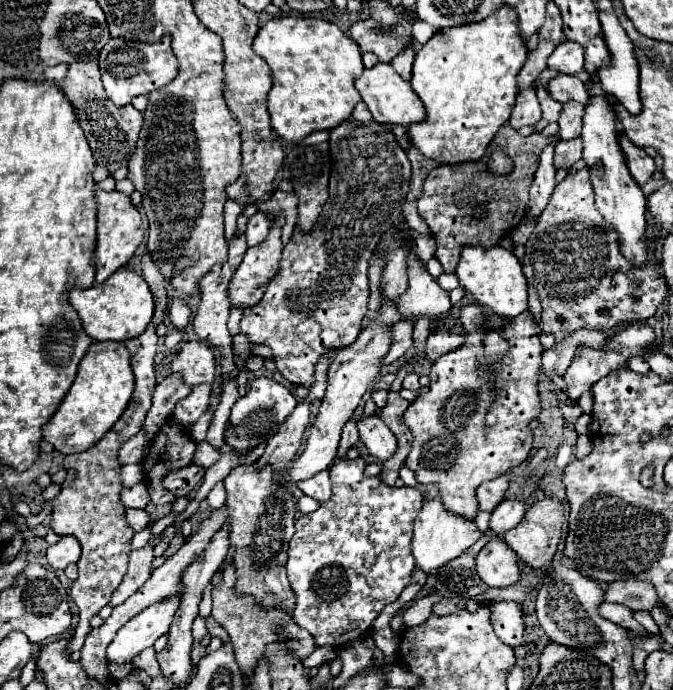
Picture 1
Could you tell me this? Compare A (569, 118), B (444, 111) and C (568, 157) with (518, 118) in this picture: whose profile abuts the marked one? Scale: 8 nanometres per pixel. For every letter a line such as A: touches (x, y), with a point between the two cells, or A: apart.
A: apart
B: touches (513, 106)
C: apart

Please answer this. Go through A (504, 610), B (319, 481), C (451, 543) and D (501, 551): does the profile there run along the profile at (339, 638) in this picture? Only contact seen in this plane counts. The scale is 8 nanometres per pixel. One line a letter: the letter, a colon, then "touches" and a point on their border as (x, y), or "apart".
A: apart
B: touches (332, 487)
C: touches (414, 519)
D: apart

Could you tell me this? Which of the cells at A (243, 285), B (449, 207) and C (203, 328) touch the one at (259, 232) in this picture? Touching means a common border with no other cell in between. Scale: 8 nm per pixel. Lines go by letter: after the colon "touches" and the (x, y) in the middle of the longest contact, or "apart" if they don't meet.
A: touches (264, 239)
B: apart
C: touches (246, 240)

